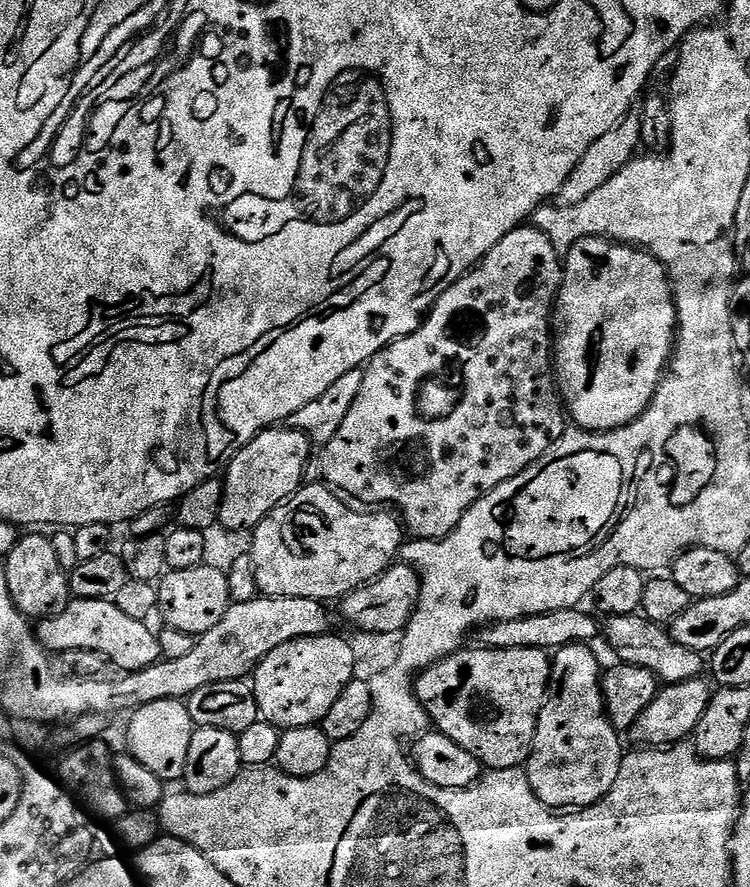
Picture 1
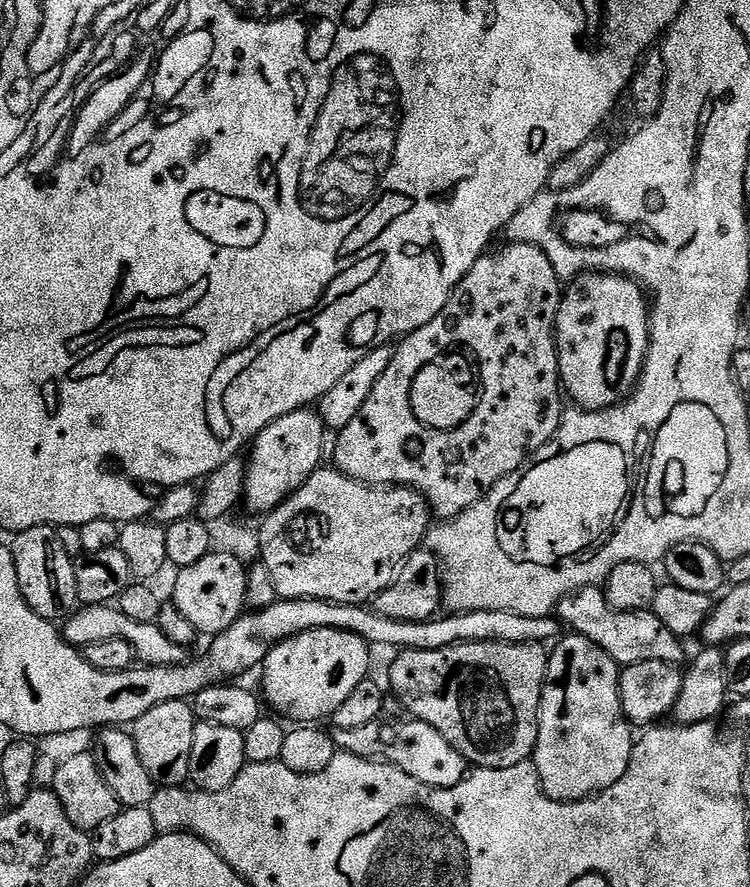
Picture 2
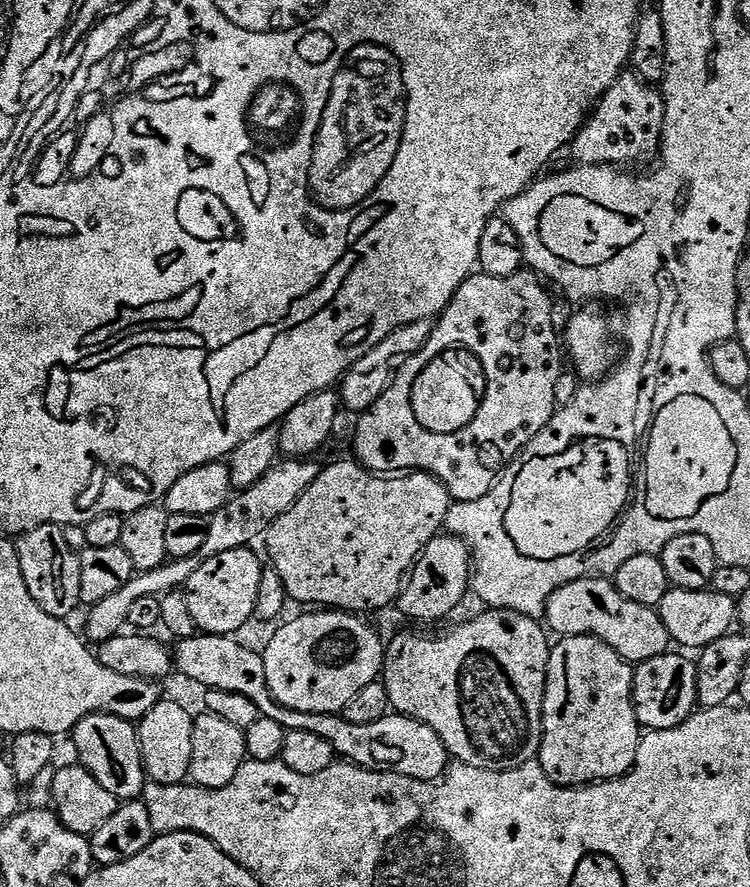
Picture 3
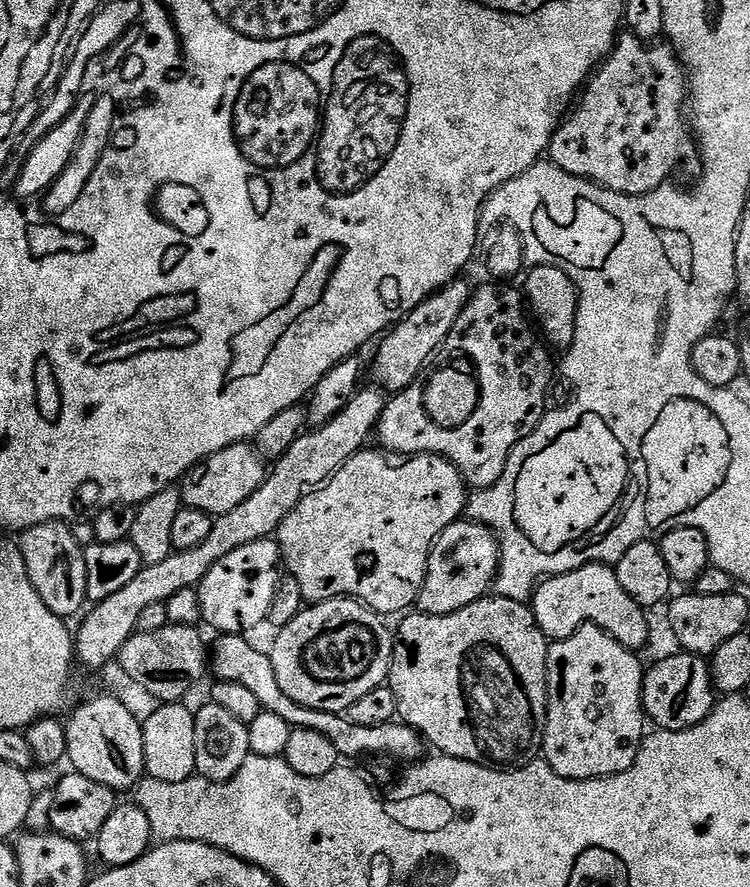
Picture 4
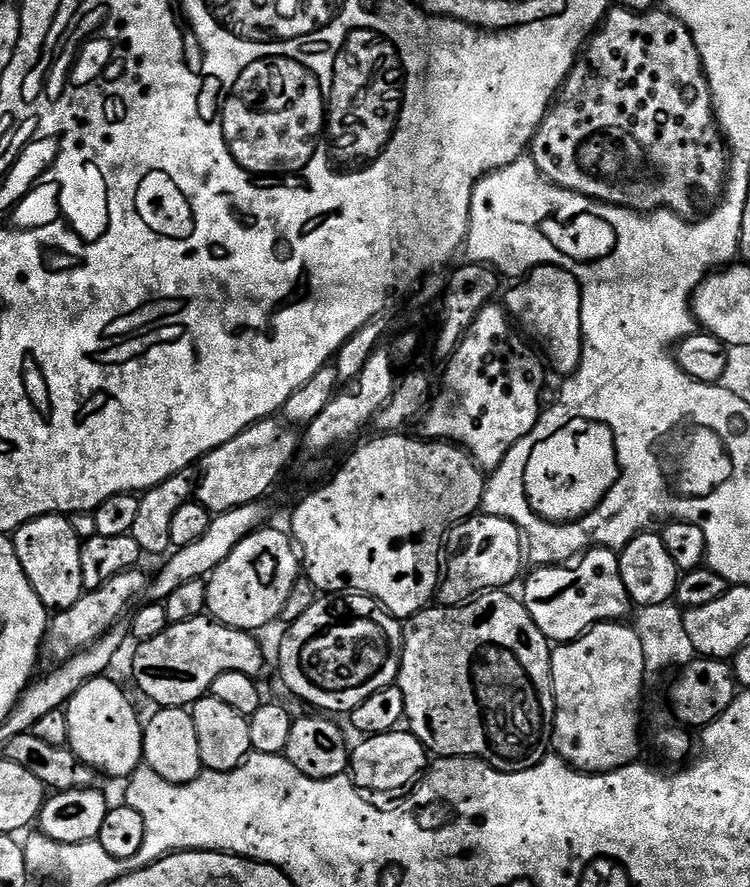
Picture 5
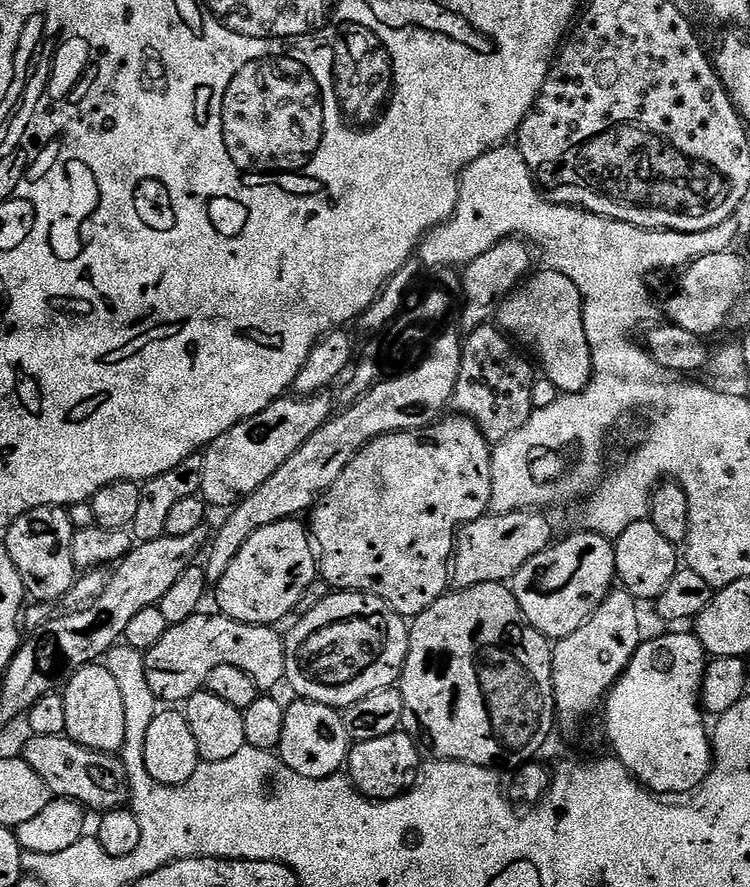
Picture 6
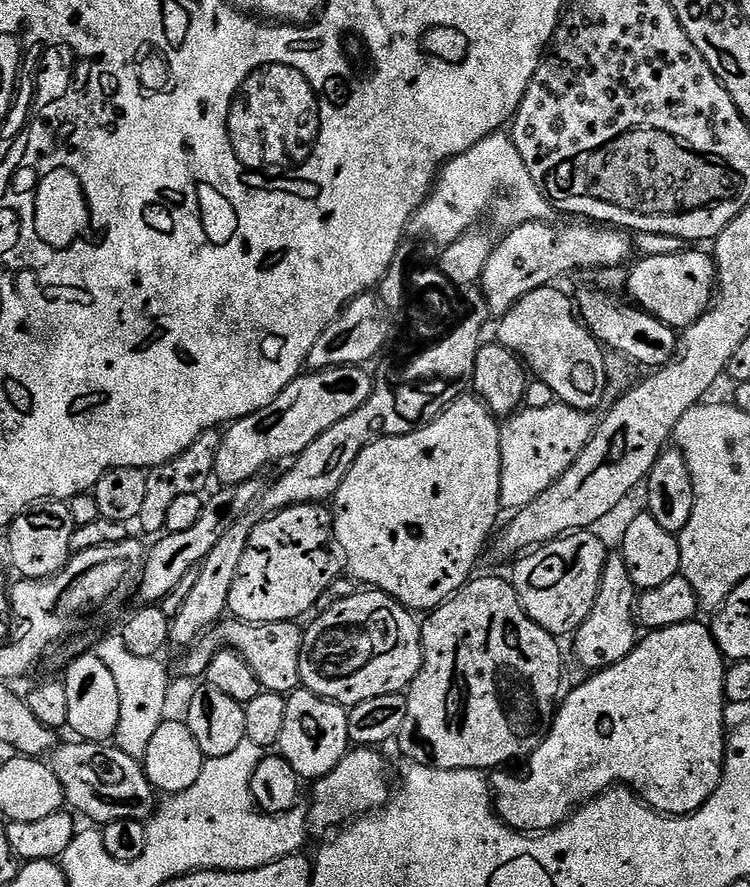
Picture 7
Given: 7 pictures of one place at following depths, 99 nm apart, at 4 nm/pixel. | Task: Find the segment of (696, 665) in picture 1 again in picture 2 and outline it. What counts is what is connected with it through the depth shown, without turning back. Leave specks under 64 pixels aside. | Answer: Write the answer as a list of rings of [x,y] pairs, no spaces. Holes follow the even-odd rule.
[[[600,586],[583,588],[581,592],[575,592],[573,596],[564,596],[558,609],[558,619],[561,625],[568,624],[573,633],[584,636],[590,642],[594,642],[614,662],[621,666],[627,666],[634,662],[666,662],[667,664],[683,665],[684,644],[681,637],[676,636],[651,610],[646,612],[619,612],[614,610],[606,602],[604,589]]]

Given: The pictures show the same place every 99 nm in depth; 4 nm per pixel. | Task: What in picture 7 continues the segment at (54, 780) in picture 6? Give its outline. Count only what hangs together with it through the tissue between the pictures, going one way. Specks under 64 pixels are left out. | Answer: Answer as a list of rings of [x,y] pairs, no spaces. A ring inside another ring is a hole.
[[[72,738],[69,744],[57,743],[50,753],[50,763],[58,782],[62,782],[67,807],[75,810],[81,817],[84,815],[86,819],[93,820],[97,826],[119,820],[147,821],[158,807],[158,793],[148,781],[143,763],[130,758],[130,754],[126,754],[121,748],[116,747],[115,743]]]

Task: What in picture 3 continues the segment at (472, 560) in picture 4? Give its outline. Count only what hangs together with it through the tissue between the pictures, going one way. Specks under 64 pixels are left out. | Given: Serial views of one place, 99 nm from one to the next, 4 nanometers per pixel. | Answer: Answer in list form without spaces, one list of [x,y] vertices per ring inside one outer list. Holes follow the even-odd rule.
[[[441,534],[435,536],[433,540],[424,547],[419,560],[412,566],[412,571],[406,577],[406,583],[400,589],[400,599],[398,609],[404,616],[409,616],[412,620],[444,620],[460,603],[464,600],[464,595],[469,595],[470,581],[472,578],[472,551],[468,548],[468,543],[459,540],[451,534]]]

